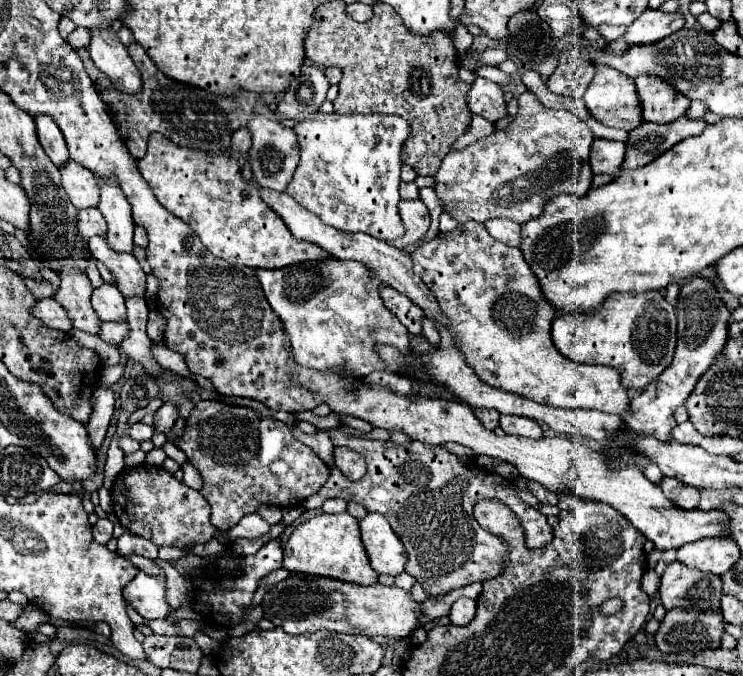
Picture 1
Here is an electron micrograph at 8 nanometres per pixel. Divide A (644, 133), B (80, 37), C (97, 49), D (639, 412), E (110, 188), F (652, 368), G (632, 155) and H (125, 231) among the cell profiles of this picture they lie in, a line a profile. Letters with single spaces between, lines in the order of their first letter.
A G
B
C
D
E H
F

